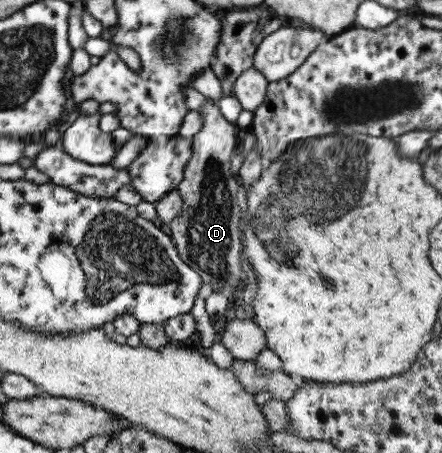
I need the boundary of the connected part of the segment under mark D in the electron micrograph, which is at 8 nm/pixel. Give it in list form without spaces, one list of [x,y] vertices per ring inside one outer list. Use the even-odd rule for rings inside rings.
[[[205,98],[205,103],[196,111],[202,117],[202,128],[191,136],[190,140],[190,158],[184,164],[182,170],[182,180],[178,183],[177,190],[181,198],[181,211],[176,218],[164,225],[168,233],[179,260],[194,269],[201,283],[207,284],[212,292],[220,292],[229,295],[233,288],[244,280],[244,274],[241,271],[239,256],[241,254],[241,234],[238,229],[240,212],[236,204],[236,192],[238,184],[230,175],[229,160],[234,155],[234,124],[224,120],[220,114],[218,106],[214,100]]]

